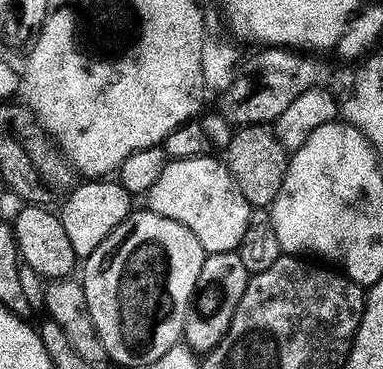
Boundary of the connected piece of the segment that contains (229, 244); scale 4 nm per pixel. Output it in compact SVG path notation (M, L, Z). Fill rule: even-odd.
M197 156L182 161L171 161L164 176L156 180L156 188L145 195L144 202L154 214L159 214L167 223L183 226L193 241L199 242L207 255L233 255L241 251L242 242L252 225L252 207L242 199L230 171L214 158Z

